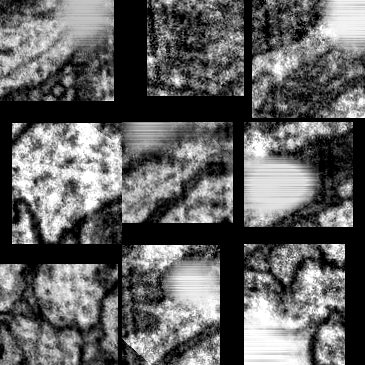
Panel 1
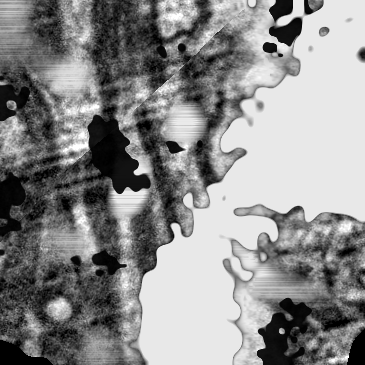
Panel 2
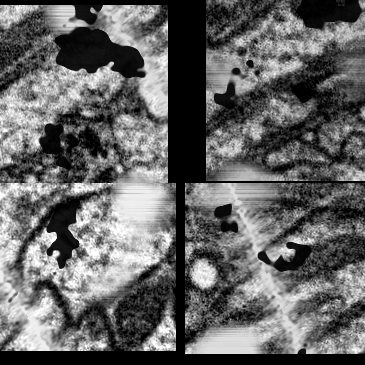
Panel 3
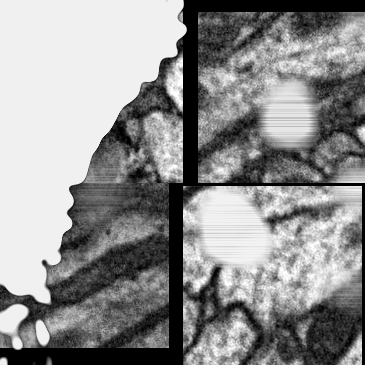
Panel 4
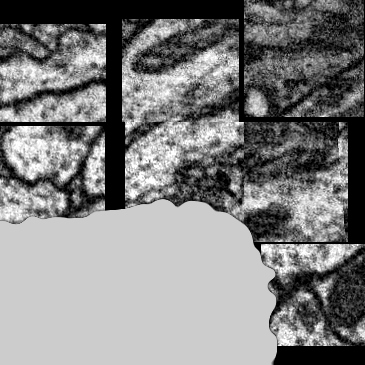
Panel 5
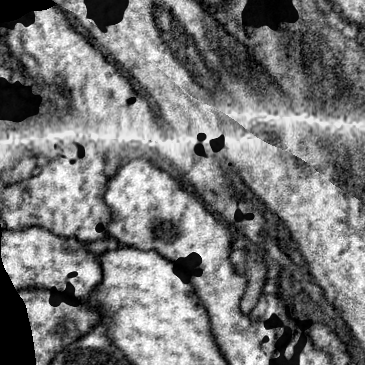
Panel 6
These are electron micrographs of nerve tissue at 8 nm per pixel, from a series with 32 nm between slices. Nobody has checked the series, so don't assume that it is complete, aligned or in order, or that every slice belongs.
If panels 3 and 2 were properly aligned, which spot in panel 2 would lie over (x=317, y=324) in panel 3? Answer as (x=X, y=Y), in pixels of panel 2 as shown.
(x=160, y=212)

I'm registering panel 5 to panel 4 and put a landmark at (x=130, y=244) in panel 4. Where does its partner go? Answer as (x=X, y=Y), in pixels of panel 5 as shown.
(x=249, y=213)

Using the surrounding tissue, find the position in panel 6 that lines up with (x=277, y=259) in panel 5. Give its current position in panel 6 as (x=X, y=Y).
(x=113, y=289)

